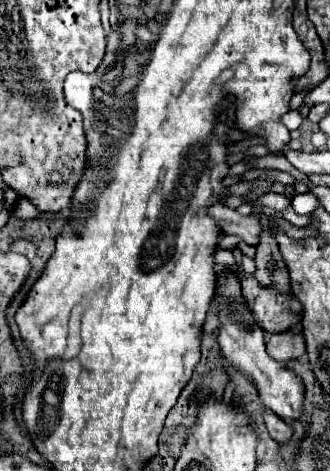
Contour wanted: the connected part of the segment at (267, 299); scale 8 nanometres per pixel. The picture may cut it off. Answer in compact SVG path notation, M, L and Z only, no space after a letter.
M261 289L253 303L253 313L265 333L283 333L301 321L301 305L295 297L277 295L273 289Z

